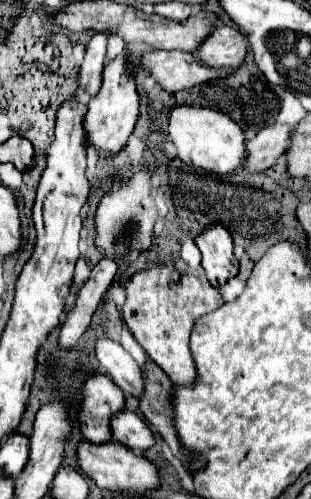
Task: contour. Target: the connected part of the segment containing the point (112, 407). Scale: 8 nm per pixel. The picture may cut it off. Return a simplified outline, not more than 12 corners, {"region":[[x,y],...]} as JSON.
{"region":[[99,373],[79,393],[85,439],[109,443],[123,391]]}

